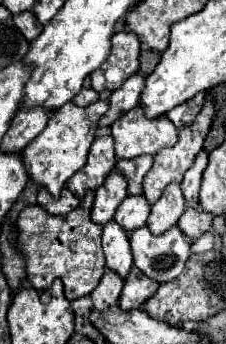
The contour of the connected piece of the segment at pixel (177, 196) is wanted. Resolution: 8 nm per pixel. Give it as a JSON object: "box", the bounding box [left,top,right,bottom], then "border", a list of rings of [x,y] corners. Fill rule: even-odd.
{"box":[147,183,185,233],"border":[[[169,183],[163,189],[163,195],[151,205],[151,215],[147,219],[149,229],[153,233],[165,233],[165,229],[173,227],[181,213],[185,211],[185,197],[181,191],[181,183]]]}

